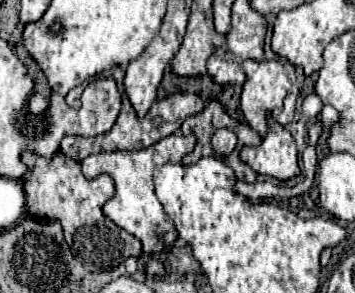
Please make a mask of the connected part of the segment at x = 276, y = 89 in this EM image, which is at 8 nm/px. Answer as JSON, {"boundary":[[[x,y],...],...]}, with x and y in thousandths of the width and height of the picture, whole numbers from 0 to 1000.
{"boundary":[[[699,201],[682,222],[687,249],[693,249],[693,283],[682,304],[682,386],[693,399],[693,420],[727,454],[727,461],[749,461],[749,386],[761,379],[766,399],[806,427],[823,392],[828,392],[828,352],[839,314],[828,317],[828,290],[839,290],[834,249],[828,249],[828,222],[811,215],[806,201],[777,201],[777,208],[710,208]]]}

